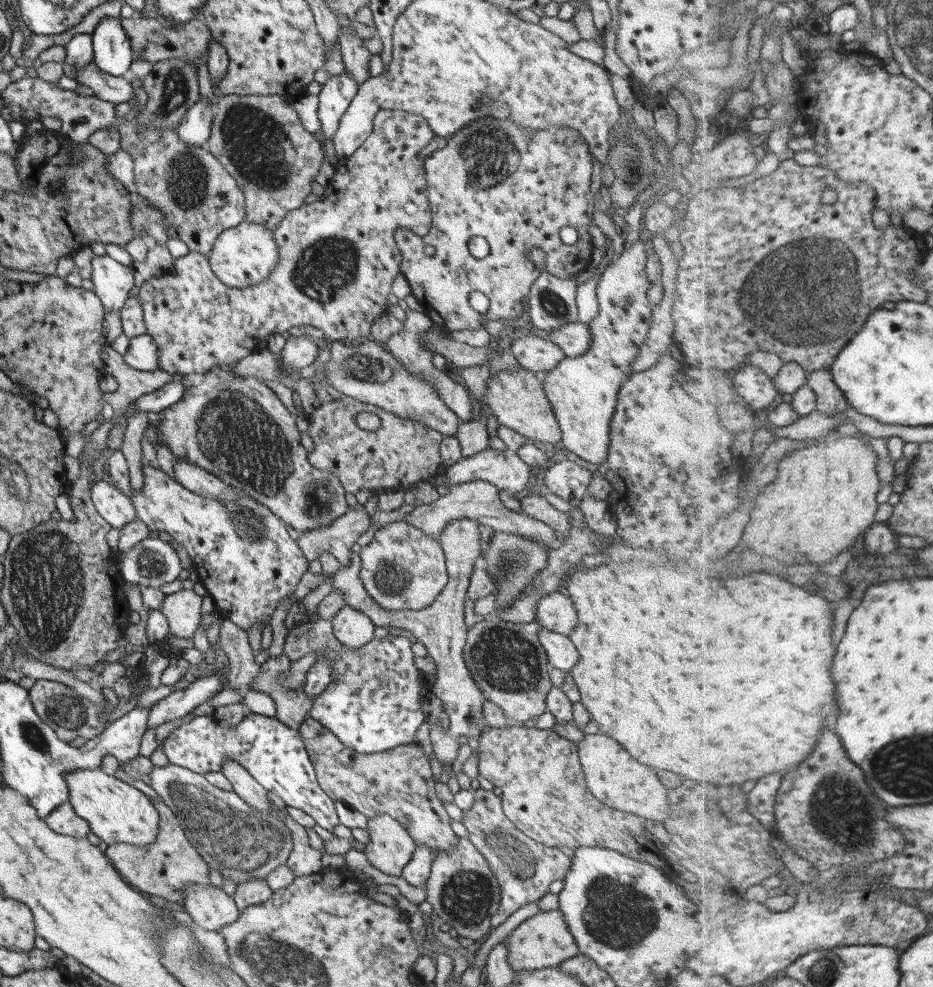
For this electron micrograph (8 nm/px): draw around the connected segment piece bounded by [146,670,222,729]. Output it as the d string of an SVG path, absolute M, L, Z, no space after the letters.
M216 670L212 674L197 677L185 688L171 689L166 697L150 706L146 729L189 714L196 706L210 700L220 686L222 680Z

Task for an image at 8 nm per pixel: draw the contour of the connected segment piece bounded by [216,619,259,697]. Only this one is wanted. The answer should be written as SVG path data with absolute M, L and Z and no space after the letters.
M227 619L220 622L216 644L223 650L228 662L228 686L242 697L258 675L259 667L253 661L254 652L247 643L247 633Z

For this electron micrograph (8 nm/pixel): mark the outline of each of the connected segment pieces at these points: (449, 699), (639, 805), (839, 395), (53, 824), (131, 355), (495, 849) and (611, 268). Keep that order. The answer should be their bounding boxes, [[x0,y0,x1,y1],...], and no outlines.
[[331,518,488,741],[576,732,669,821],[808,369,850,416],[44,803,90,839],[122,333,159,371],[460,788,570,930],[541,230,652,467]]

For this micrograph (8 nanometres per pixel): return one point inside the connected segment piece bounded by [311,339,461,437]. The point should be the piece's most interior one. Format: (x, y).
(366, 371)

